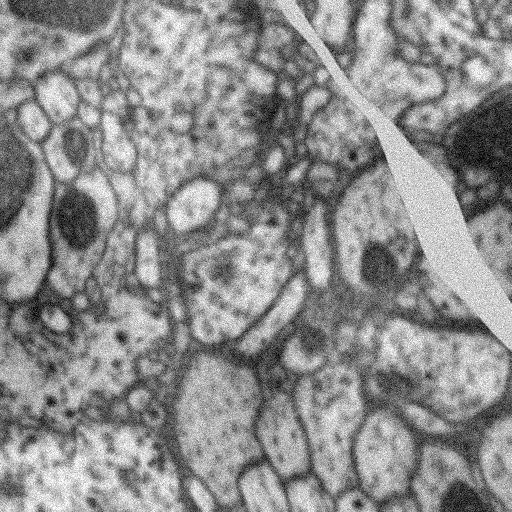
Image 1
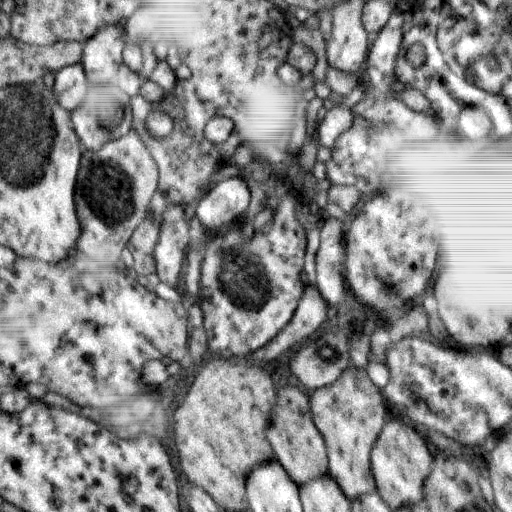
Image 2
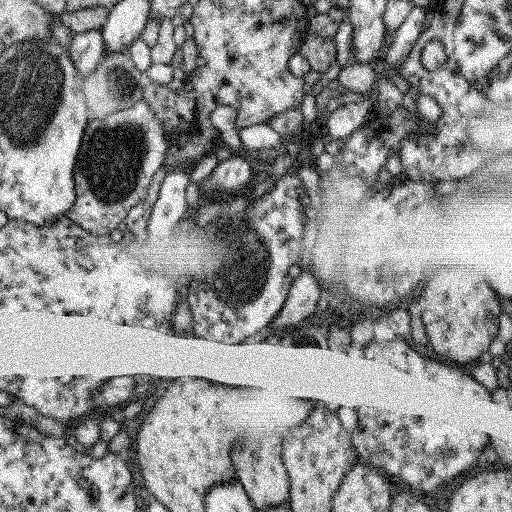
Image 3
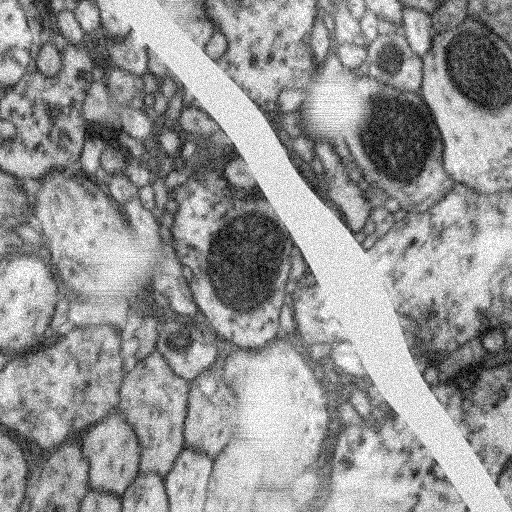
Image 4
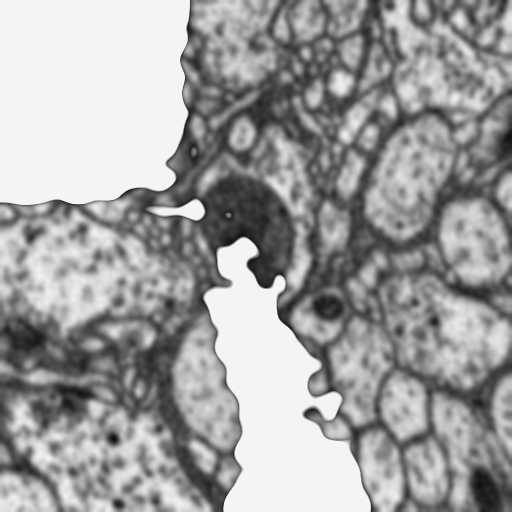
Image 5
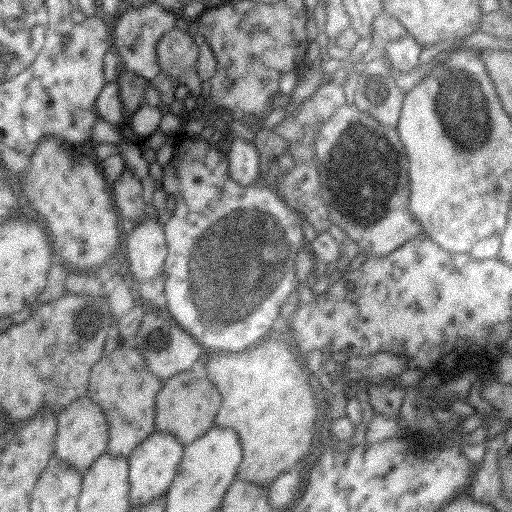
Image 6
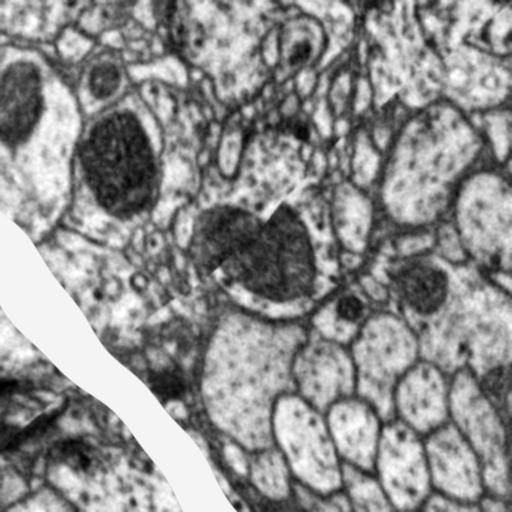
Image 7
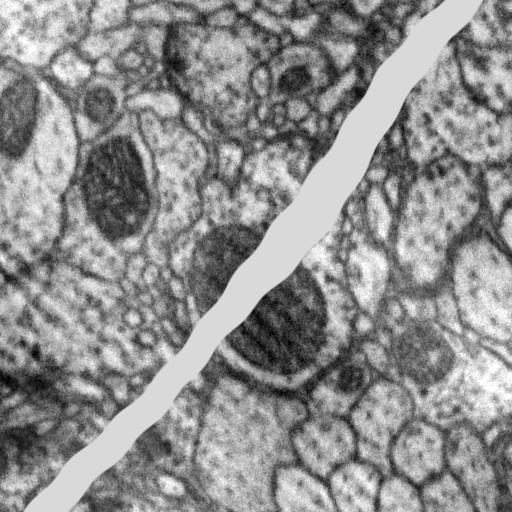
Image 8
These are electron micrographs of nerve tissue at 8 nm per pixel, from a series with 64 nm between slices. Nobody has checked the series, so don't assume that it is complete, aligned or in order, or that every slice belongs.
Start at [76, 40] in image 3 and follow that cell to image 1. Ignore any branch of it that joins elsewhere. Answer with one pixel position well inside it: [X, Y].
[35, 123]

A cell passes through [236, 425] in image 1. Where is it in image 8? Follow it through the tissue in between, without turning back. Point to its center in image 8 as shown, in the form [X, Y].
[247, 430]

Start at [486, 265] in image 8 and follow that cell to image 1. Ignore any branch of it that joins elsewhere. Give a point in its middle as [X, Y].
[497, 260]

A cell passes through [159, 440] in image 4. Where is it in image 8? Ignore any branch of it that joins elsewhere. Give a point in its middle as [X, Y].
[378, 416]

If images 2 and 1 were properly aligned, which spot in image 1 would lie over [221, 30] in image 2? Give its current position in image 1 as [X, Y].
[173, 56]

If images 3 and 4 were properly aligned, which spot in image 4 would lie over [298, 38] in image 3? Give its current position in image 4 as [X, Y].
[215, 20]

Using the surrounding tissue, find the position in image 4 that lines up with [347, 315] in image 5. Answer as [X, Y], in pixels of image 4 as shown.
[160, 350]

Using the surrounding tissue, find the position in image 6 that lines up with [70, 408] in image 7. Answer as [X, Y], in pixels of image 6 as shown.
[419, 402]

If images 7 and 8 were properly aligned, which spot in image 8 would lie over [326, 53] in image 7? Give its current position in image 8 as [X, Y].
[319, 81]

